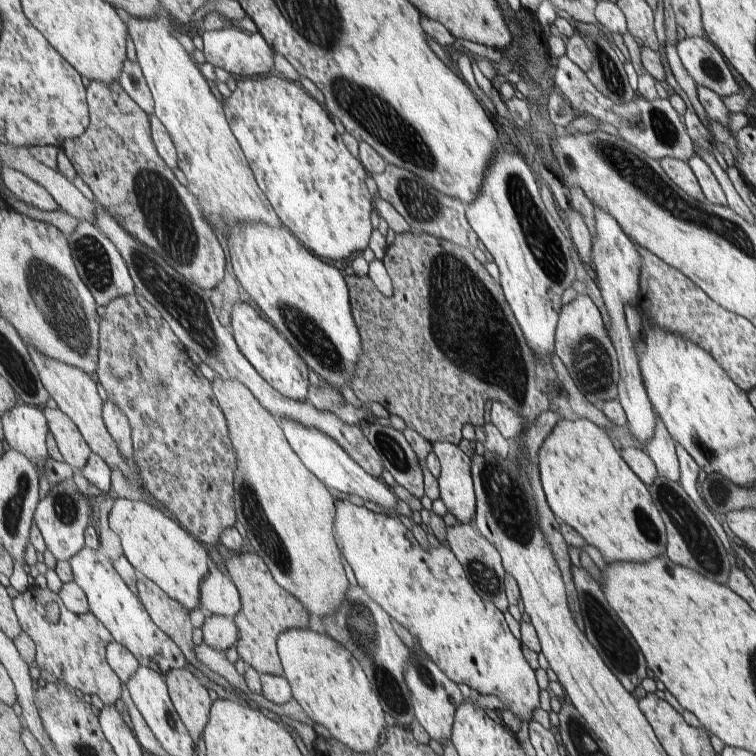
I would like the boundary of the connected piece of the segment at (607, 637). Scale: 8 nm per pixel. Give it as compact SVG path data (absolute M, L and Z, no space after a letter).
M573 566L573 580L575 580L575 586L578 587L579 602L581 602L585 622L585 634L587 634L589 642L597 648L599 654L602 654L603 662L610 666L611 671L619 678L626 690L631 693L635 692L641 682L647 678L647 672L649 672L647 670L648 663L639 644L609 604L601 584L587 570L583 569L582 566Z

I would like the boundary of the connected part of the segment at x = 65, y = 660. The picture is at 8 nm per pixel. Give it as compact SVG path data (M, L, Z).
M36 584L15 596L13 606L23 631L35 642L38 669L52 673L58 682L72 690L79 690L89 696L97 695L104 706L113 706L121 699L124 683L107 660L107 646L114 642L114 638L95 614L74 614L59 593Z

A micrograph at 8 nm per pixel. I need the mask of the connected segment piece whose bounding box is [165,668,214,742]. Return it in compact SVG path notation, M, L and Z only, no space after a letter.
M171 670L166 676L168 691L183 724L190 731L191 738L198 742L210 720L213 700L205 688L189 670Z

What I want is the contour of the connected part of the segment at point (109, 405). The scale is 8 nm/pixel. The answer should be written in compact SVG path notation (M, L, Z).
M113 400L105 402L103 420L105 420L105 424L107 424L109 434L113 435L115 442L117 442L119 452L121 452L125 458L134 458L131 422L129 422L129 418L125 416L125 412L123 412Z

